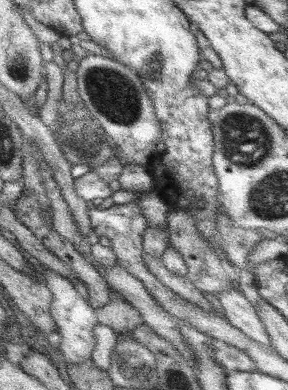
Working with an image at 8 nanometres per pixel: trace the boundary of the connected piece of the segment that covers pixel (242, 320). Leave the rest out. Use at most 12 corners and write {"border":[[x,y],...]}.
{"border":[[236,288],[218,295],[224,318],[271,346],[256,308]]}

